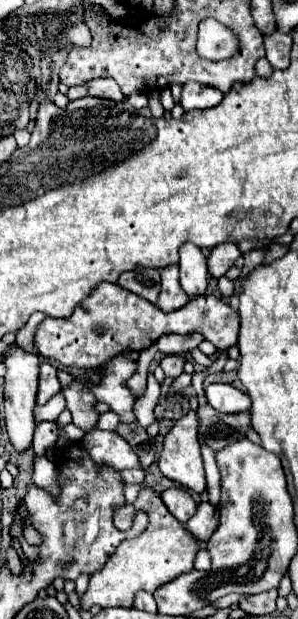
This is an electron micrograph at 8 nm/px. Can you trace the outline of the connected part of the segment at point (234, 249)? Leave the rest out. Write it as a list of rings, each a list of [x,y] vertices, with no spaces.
[[[228,241],[228,243],[216,245],[212,249],[210,257],[208,257],[208,269],[210,269],[208,273],[212,277],[216,277],[216,279],[222,277],[234,265],[234,261],[238,257],[242,257],[242,251],[240,251],[240,247],[238,247],[236,241]]]

